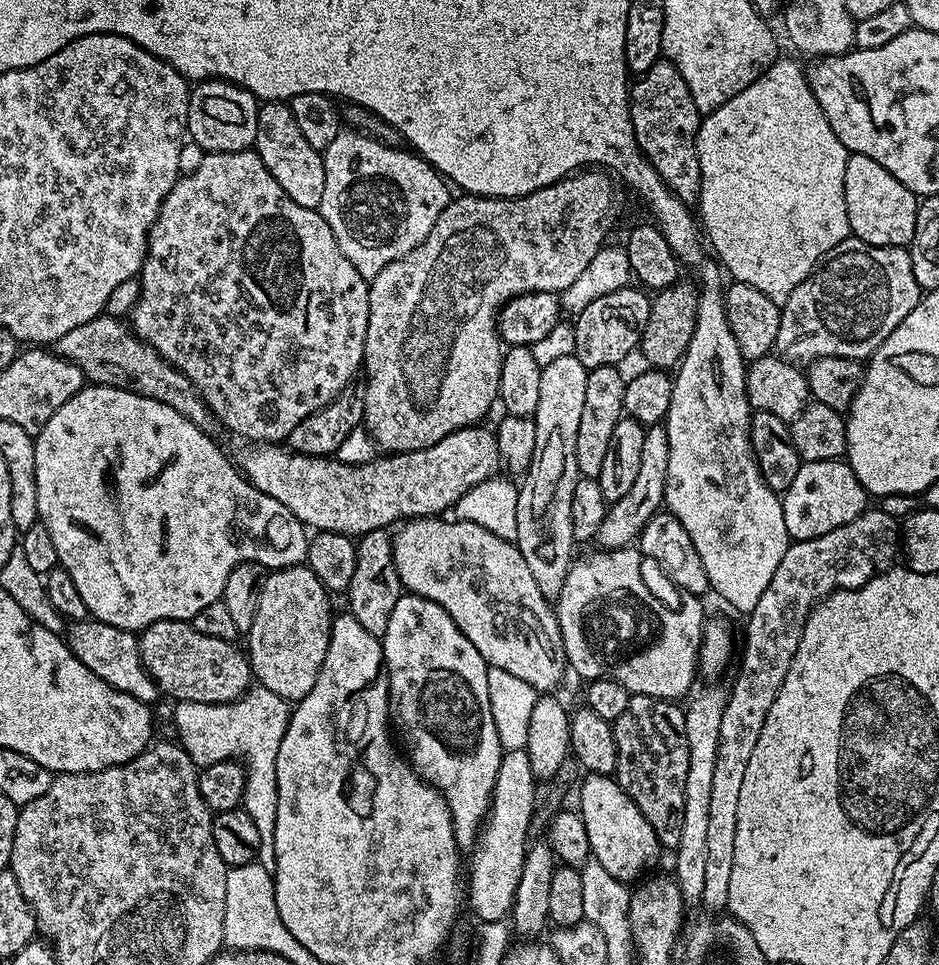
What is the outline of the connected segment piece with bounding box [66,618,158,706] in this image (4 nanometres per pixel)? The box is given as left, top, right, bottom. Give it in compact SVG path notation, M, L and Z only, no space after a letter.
M89 618L77 620L67 629L66 643L78 658L78 662L82 662L86 670L98 674L102 682L114 686L114 690L130 694L130 698L138 698L138 702L149 706L155 705L158 689L140 661L140 641L137 633L127 632L118 626L110 626L101 620Z

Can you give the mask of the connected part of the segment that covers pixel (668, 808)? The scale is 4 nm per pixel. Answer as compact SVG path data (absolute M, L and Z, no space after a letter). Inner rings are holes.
M633 694L622 718L612 724L616 743L614 778L634 802L634 806L642 810L642 818L654 826L654 834L664 850L674 850L678 846L678 838L682 838L682 810L686 810L686 770L690 770L690 746L686 746L684 714L685 709L679 703Z

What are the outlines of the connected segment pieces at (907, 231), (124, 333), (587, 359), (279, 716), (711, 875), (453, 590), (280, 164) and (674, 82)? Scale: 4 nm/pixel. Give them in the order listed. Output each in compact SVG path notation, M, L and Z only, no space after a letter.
M857 152L849 155L846 162L846 214L851 235L866 242L871 248L903 248L911 245L916 225L918 197L906 190L886 166L878 166L874 158Z
M101 314L82 326L62 334L54 342L56 355L74 362L82 370L85 381L106 388L121 388L125 394L154 398L156 404L170 406L180 419L194 422L198 430L211 433L217 423L215 414L206 406L198 394L194 382L186 378L173 364L166 362L158 350L154 350L145 340L140 339L127 323L115 320L109 314Z
M635 287L619 288L614 290L614 294L602 294L602 298L590 302L590 306L586 306L586 310L575 317L576 329L572 332L572 344L576 347L573 348L574 355L584 368L591 370L611 364L620 366L631 352L637 351L650 318L652 301L647 291Z
M253 686L236 700L225 704L210 702L179 701L175 705L176 713L172 720L176 723L178 743L190 754L190 758L203 766L238 760L243 764L246 774L246 790L244 791L243 808L254 821L260 839L258 862L264 868L275 869L274 858L274 822L278 818L278 782L276 767L278 766L278 746L282 746L282 738L286 734L290 715L289 701L283 700L274 690L266 690Z
M869 508L853 522L822 534L818 538L798 540L789 543L786 554L782 554L782 562L778 562L778 570L774 570L774 578L770 578L770 586L758 598L758 606L747 617L748 629L744 632L744 653L739 653L740 669L736 672L736 681L728 692L726 710L722 710L722 730L718 730L718 758L714 758L714 779L710 789L710 822L706 841L706 879L700 904L708 907L712 914L720 914L728 907L730 898L730 870L734 870L734 862L738 859L738 794L742 791L742 781L746 778L746 766L750 762L750 754L754 754L754 746L758 746L758 738L762 734L762 726L766 722L766 714L770 714L770 706L774 706L774 698L778 698L778 690L782 682L786 682L786 673L790 671L790 662L794 662L794 654L798 654L798 642L802 642L802 630L806 630L808 615L812 609L829 596L831 592L839 592L841 588L860 588L870 582L879 573L888 571L897 563L898 545L901 543L902 528L899 519L886 514L883 508Z
M455 518L409 520L401 523L399 528L400 533L395 533L392 536L392 549L394 550L394 566L398 566L398 578L401 585L411 595L438 602L438 606L442 606L442 610L446 610L446 614L450 614L450 618L454 618L454 622L460 627L462 634L466 634L466 638L470 638L470 642L474 642L474 650L478 650L478 654L482 654L482 658L489 666L498 670L506 670L506 674L514 674L514 678L522 678L524 682L530 682L530 686L534 686L537 693L548 694L556 690L556 687L560 684L560 679L564 676L564 672L566 673L565 665L558 659L560 626L556 622L553 605L542 594L542 590L538 590L538 585L534 583L534 578L526 567L526 558L522 558L522 554L516 549L515 543L506 538L498 538L498 534L490 534L490 530L482 530L482 526L474 526L474 522L466 522Z
M264 102L258 114L258 134L254 151L266 162L266 170L274 174L274 182L298 202L298 206L319 209L322 193L326 190L326 170L321 152L314 150L302 135L291 107L284 102Z
M663 58L631 85L630 107L636 141L644 156L658 170L662 182L683 204L695 205L700 199L700 167L696 149L696 132L702 114L694 106L694 98L674 65Z

